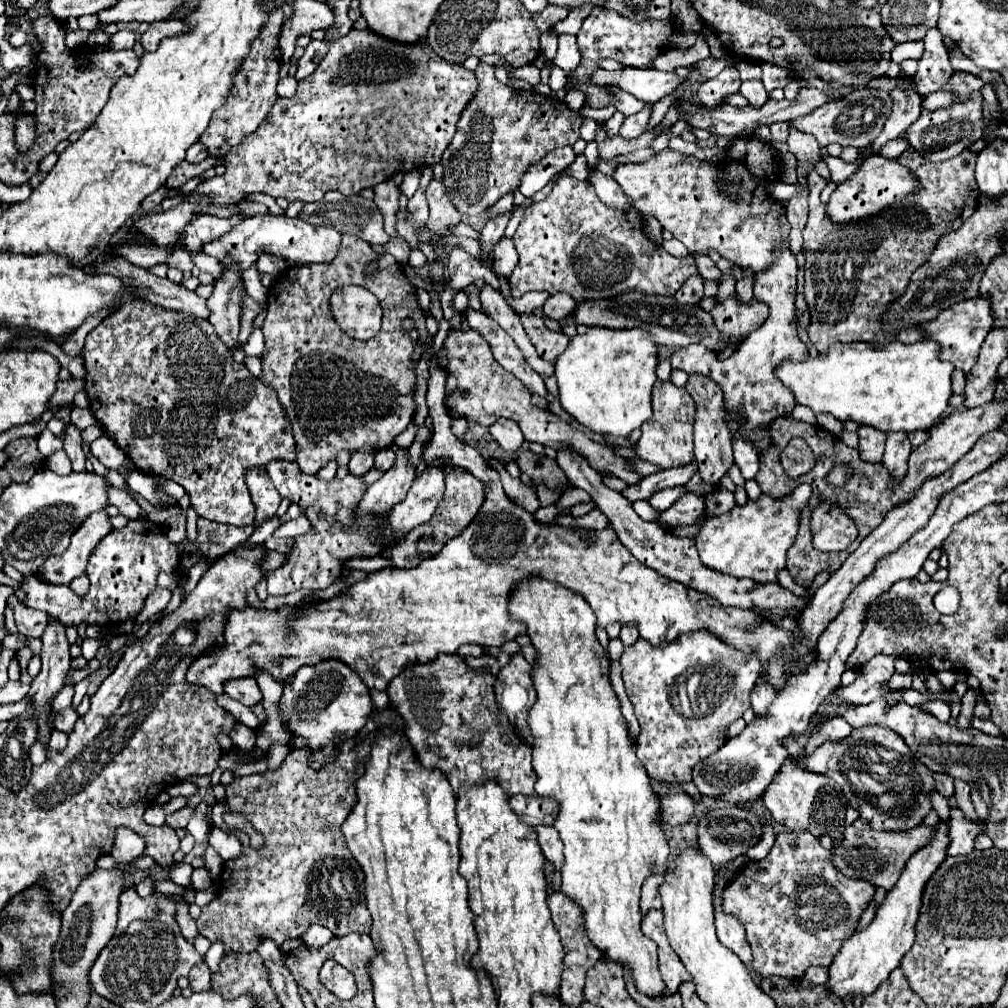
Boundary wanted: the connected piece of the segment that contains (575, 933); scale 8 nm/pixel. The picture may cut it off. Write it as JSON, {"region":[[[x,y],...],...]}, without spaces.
{"region":[[[559,891],[549,895],[547,899],[547,905],[551,909],[551,915],[553,915],[553,923],[561,935],[561,943],[563,943],[563,949],[565,949],[565,957],[563,957],[563,975],[561,975],[561,991],[559,991],[559,997],[561,1001],[567,1005],[567,1007],[579,1007],[579,1003],[583,1003],[583,985],[585,985],[585,975],[587,971],[601,959],[601,951],[597,947],[591,945],[591,941],[587,939],[585,935],[585,929],[583,929],[583,919],[581,919],[581,909],[571,901],[567,899],[565,895],[561,895]]]}

